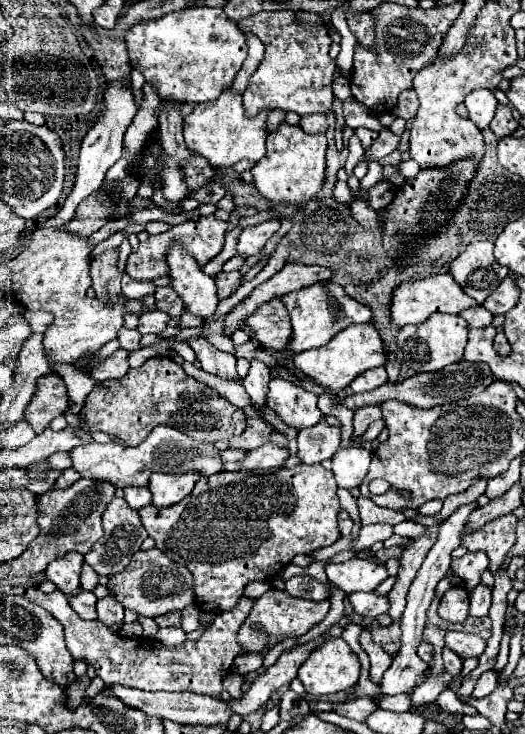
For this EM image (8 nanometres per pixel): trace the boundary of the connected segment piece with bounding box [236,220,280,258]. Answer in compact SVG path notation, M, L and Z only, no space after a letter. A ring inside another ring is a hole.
M266 220L258 226L246 228L242 230L242 234L238 236L238 244L236 244L236 254L242 256L254 256L262 250L262 246L266 244L266 240L280 228L280 224L276 220Z

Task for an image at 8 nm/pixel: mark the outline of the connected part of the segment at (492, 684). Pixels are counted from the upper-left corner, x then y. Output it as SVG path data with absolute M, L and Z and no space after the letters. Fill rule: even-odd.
M488 670L484 672L478 682L476 682L476 688L474 688L474 698L484 698L488 696L490 692L494 692L494 688L498 686L498 676L496 676L496 670Z

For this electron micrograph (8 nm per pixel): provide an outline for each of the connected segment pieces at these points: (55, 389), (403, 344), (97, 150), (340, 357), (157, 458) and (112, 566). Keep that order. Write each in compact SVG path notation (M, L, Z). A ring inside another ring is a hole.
M46 374L38 380L38 390L26 406L24 418L36 434L42 434L56 416L64 414L66 408L68 396L62 378L58 374Z
M434 312L426 322L422 324L408 324L400 328L396 336L396 346L402 350L404 358L400 358L406 364L412 364L410 368L416 372L436 372L446 368L448 364L454 364L462 360L464 346L468 340L468 324L464 318L456 314L440 314Z
M110 82L108 88L106 88L106 94L104 94L104 104L106 104L106 108L104 108L102 116L98 118L98 122L90 128L90 132L88 132L88 134L84 136L84 140L82 140L74 188L72 188L72 192L68 194L64 206L60 206L54 216L46 218L46 220L40 224L42 228L60 228L60 226L64 226L64 224L74 216L76 206L78 206L84 198L88 198L92 192L96 192L96 190L102 186L102 180L104 180L106 170L120 158L120 152L122 152L122 136L124 136L126 128L130 126L132 118L134 118L136 112L138 112L136 106L134 106L134 96L132 96L130 84Z
M372 324L348 326L346 330L338 332L326 346L312 348L312 350L306 350L306 352L300 352L294 356L294 368L330 392L344 390L346 386L350 386L350 382L358 374L362 374L370 368L382 366L384 362L386 362L386 352L384 352L382 340Z
M156 426L154 432L140 444L140 446L120 446L116 442L108 444L82 444L70 450L72 468L82 474L82 478L94 480L108 480L118 488L126 486L146 486L150 472L186 472L198 470L202 476L210 476L222 470L222 460L218 458L218 450L212 444L200 444L186 436L184 432L170 428L170 426Z
M114 496L112 502L106 504L106 510L102 514L102 526L104 536L96 542L96 546L84 556L84 560L102 576L110 576L110 572L122 572L122 568L130 562L130 556L140 550L140 544L148 538L146 530L142 528L138 510L130 508L124 498Z

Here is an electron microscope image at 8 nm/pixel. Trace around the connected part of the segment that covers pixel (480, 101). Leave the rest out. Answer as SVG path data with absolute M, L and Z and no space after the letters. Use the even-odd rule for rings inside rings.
M474 90L472 94L466 96L466 108L468 108L468 118L480 128L488 128L494 112L496 112L496 106L498 106L498 100L494 98L494 94L490 90Z

